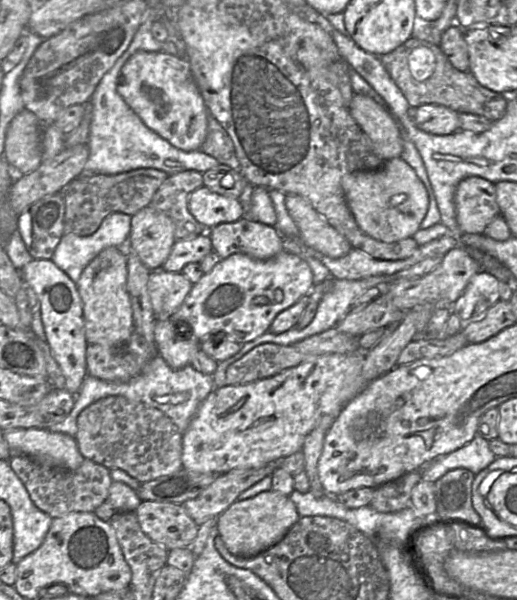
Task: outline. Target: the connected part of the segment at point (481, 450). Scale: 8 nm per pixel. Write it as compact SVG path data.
M476 433L471 441L459 449L434 458L421 469L421 480L435 482L448 471L456 468L465 468L474 475L487 468L497 456L490 450L488 441Z

